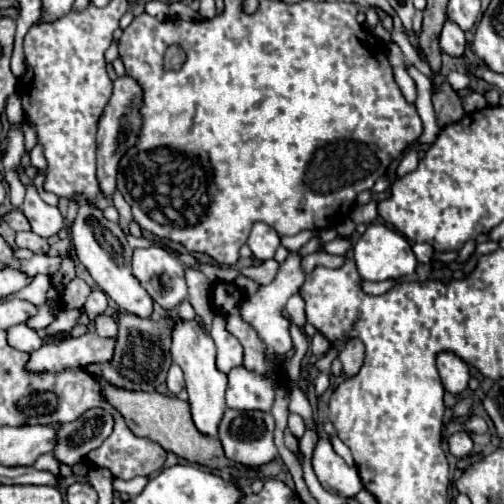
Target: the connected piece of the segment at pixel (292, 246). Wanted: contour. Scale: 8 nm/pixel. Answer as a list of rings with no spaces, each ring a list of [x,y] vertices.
[[[302,230],[300,234],[296,234],[296,236],[284,236],[282,238],[282,244],[290,250],[290,252],[296,252],[298,248],[302,248],[310,238],[314,238],[314,236],[318,236],[318,232],[312,232],[312,230]]]

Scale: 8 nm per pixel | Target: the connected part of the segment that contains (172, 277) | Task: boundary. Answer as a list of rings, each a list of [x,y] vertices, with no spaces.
[[[158,246],[136,248],[132,258],[132,272],[146,288],[150,298],[164,310],[172,310],[188,296],[184,266]]]

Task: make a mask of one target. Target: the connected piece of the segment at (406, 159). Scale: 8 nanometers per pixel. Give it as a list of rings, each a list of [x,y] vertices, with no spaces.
[[[421,144],[415,149],[411,149],[410,152],[405,152],[396,170],[397,178],[400,178],[404,176],[404,174],[414,171],[418,167],[420,160],[418,153],[420,151],[427,151],[429,147],[430,145],[428,144]]]

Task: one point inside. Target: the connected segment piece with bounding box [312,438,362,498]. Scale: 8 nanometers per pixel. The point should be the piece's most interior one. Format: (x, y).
(335, 475)

